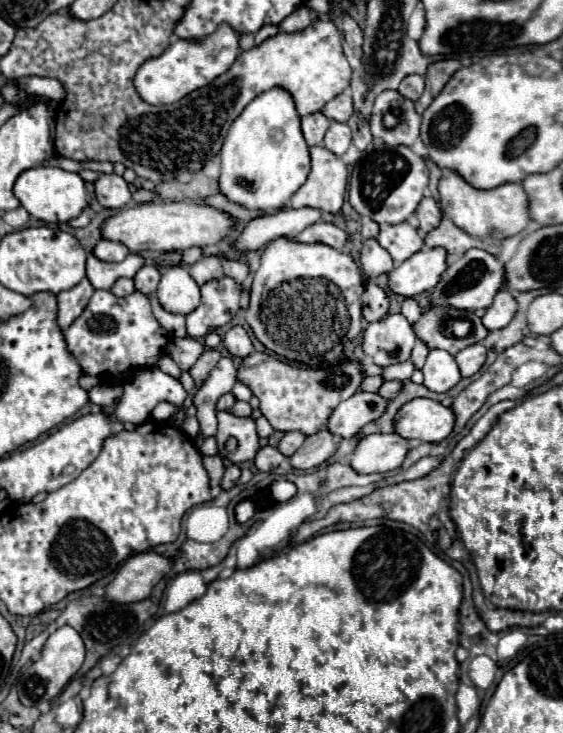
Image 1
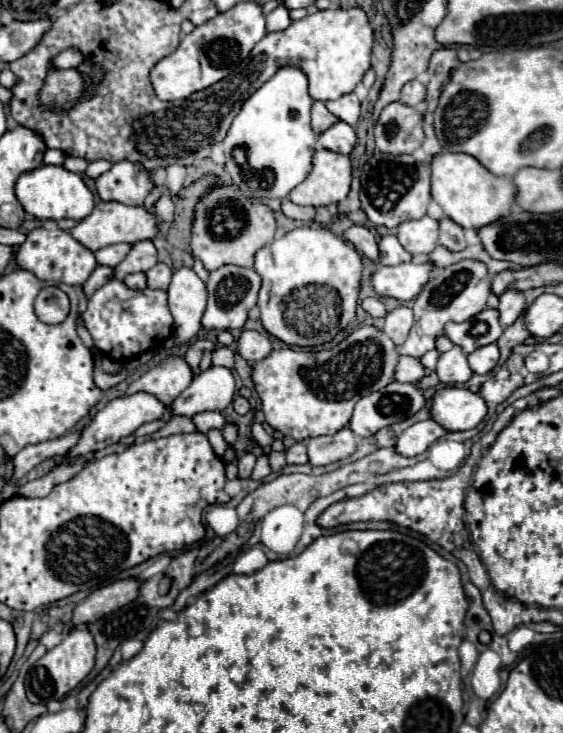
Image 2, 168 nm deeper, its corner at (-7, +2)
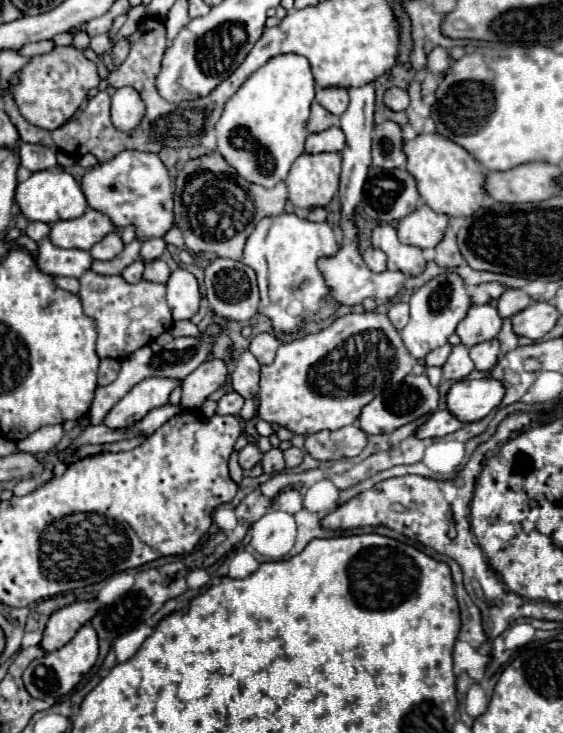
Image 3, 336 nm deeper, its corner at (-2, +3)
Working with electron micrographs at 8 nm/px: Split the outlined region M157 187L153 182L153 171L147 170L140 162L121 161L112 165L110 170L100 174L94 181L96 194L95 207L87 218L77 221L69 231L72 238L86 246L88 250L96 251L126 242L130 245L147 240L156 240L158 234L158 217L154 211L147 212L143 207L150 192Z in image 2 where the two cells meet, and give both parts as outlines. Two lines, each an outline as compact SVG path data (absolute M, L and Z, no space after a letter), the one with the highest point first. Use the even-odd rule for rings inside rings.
M121 161L95 179L93 190L98 200L143 207L154 187L153 171L140 162Z
M96 200L93 212L87 218L77 221L69 231L72 238L86 246L88 250L95 253L96 251L126 242L130 245L147 240L156 240L158 234L159 219L154 211L147 212L144 207L126 206L120 202Z

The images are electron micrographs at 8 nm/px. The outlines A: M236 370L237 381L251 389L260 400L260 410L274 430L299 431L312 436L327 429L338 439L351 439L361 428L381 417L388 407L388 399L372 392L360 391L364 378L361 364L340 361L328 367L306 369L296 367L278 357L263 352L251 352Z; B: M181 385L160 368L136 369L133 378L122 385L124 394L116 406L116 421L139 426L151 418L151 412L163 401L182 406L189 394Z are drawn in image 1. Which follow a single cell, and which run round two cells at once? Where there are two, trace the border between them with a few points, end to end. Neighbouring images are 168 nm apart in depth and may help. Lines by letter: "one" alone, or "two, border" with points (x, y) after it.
A: two, border (359, 391), (343, 399), (332, 410), (327, 418), (326, 428)
B: one

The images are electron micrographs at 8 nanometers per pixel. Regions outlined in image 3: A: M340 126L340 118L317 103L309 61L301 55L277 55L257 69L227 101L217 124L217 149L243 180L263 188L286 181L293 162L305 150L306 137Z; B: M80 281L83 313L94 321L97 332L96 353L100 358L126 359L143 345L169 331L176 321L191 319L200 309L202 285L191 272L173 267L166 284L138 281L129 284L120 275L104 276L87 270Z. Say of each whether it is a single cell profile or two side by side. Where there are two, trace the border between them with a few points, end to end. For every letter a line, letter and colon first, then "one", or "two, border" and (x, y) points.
A: two, border (315, 100), (310, 104), (309, 115), (306, 121), (306, 131), (308, 133)
B: two, border (166, 284), (165, 302), (174, 321)

